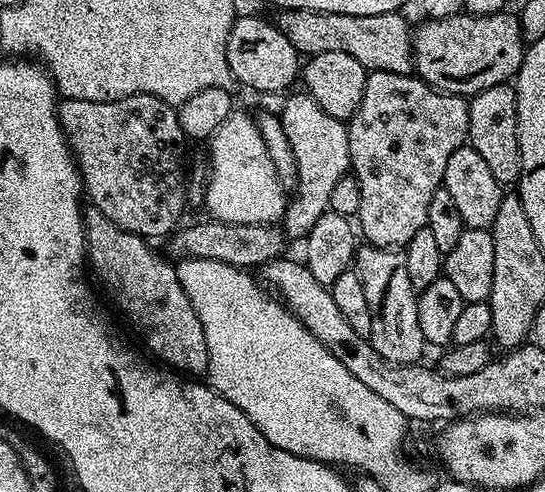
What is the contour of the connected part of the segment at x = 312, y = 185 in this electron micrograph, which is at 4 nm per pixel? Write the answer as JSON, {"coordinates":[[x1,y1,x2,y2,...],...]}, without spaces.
{"coordinates":[[307,91,299,92,288,95,293,97,283,98,284,106,278,109,278,116,282,131,286,131,286,139,290,139,294,159,298,162,298,183,294,196,287,202,282,228,289,238,304,239,307,238,310,227,314,227,314,223,318,223,318,219,329,212,330,194,338,179,349,176,350,143,347,124,334,119,334,115,326,115,326,111,322,111,322,107,314,103]]}

